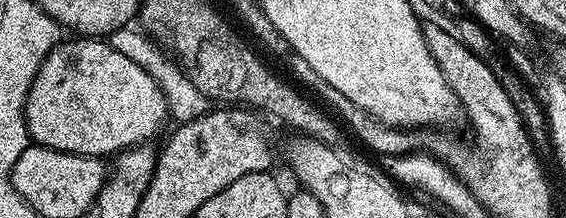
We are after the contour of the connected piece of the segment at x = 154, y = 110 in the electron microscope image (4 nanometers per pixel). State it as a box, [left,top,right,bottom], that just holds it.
[23,37,169,157]

